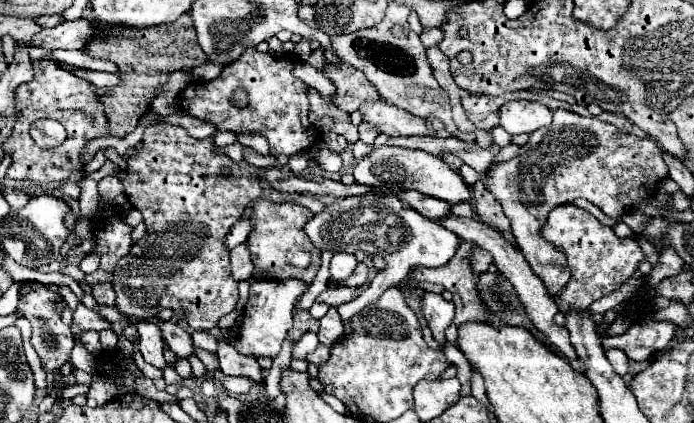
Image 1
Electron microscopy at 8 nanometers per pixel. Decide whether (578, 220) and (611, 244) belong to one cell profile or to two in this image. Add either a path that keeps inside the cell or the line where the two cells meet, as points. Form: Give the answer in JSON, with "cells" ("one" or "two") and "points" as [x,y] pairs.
{"cells":"one","points":[[596,232]]}

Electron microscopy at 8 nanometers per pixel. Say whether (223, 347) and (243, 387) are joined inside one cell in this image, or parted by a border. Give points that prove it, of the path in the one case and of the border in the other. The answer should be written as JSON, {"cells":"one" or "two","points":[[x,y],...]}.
{"cells":"two","points":[[219,368],[220,371],[222,373],[225,373],[226,375],[249,377],[253,382]]}

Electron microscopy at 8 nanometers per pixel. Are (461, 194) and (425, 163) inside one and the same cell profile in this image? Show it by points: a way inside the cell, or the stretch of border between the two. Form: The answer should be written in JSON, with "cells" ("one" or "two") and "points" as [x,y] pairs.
{"cells":"one","points":[[443,177]]}

